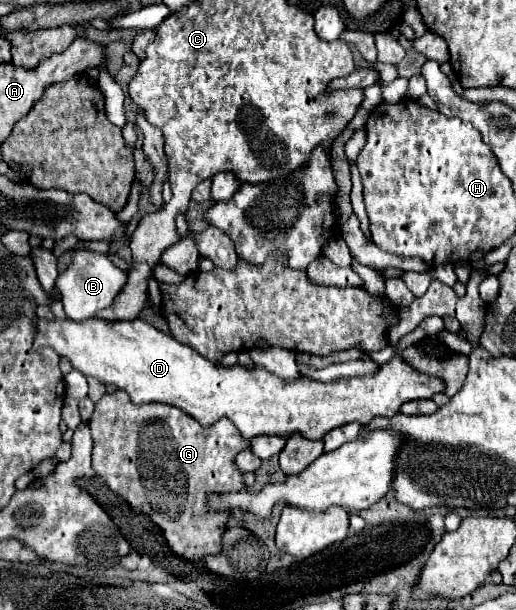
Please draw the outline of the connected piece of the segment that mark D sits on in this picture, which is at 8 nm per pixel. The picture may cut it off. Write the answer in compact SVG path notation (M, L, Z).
M99 317L83 321L39 319L33 347L39 349L45 345L67 357L83 375L125 389L133 403L155 401L175 405L195 417L203 427L211 427L221 417L227 417L245 439L257 435L291 437L293 433L305 439L323 439L323 435L335 427L351 421L365 427L377 415L391 417L399 413L401 405L407 401L431 399L437 393L445 393L443 379L413 369L401 355L381 363L373 375L341 377L329 383L305 375L295 381L285 381L261 365L253 369L241 365L221 367L191 345L175 341L143 319L115 323L105 323Z

